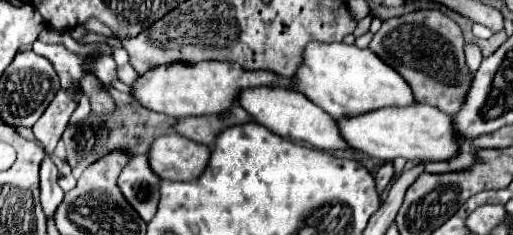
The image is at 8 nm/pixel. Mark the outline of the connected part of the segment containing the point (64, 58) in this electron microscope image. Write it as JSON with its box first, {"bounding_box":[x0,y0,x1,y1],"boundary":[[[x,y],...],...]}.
{"bounding_box":[33,41,87,89],"boundary":[[[41,41],[33,43],[33,51],[37,55],[47,57],[53,63],[53,67],[59,73],[63,89],[67,89],[67,87],[71,87],[75,83],[77,85],[81,83],[81,77],[87,71],[87,61],[83,57],[79,59],[77,55],[73,55],[71,51],[67,51],[63,45],[45,45]]]}

